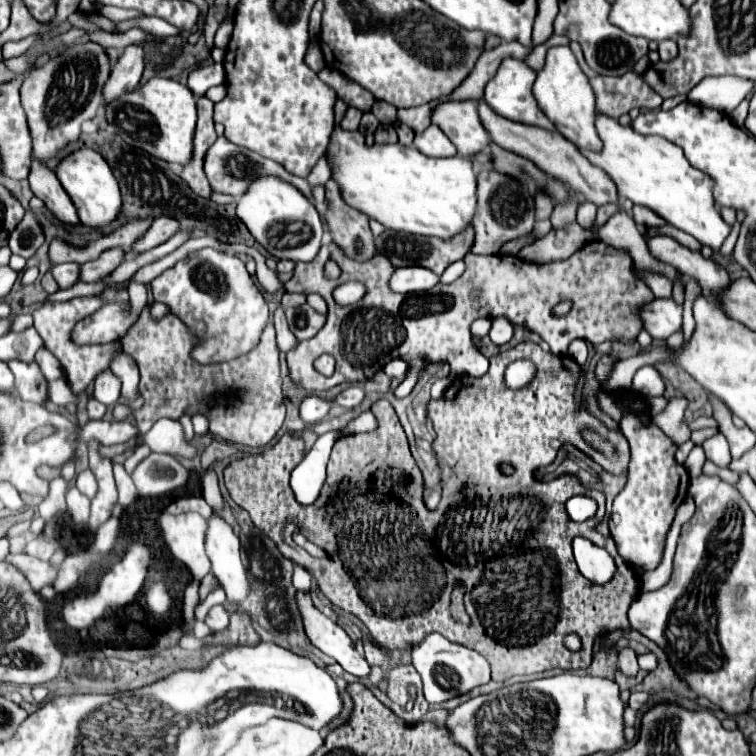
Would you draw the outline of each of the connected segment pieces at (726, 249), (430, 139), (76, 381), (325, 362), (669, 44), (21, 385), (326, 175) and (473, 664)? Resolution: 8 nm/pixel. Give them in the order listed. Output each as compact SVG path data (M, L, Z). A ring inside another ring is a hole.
M735 224L731 236L723 242L723 246L721 246L721 250L719 250L721 256L731 256L731 254L733 254L733 248L735 248L735 242L737 242L737 234L739 234L739 224Z
M435 124L431 128L427 128L425 132L421 132L421 134L415 134L413 146L419 152L423 152L425 156L433 156L433 158L445 158L445 156L455 156L457 154L451 140Z
M85 296L85 298L73 298L67 302L45 302L41 308L37 308L33 312L33 320L35 320L35 330L39 332L39 336L45 342L45 348L61 362L61 368L65 372L65 378L73 390L73 394L81 394L85 392L91 382L105 370L109 370L113 358L121 352L121 344L119 342L111 342L111 344L103 344L103 346L79 346L71 340L71 332L73 326L83 320L85 316L91 316L95 310L99 310L103 306L101 296Z
M329 354L319 356L315 360L315 368L317 368L317 372L321 372L325 376L331 376L335 372L335 360L333 360L333 356L329 356Z
M663 40L663 42L659 42L659 56L661 56L663 62L671 62L673 58L679 56L677 44L673 44L673 40Z
M9 360L9 368L15 376L15 386L23 400L31 400L37 404L47 402L47 380L43 378L35 362L25 364L21 360Z
M323 154L323 156L317 160L317 164L313 166L313 170L309 172L307 180L309 180L311 186L315 186L315 184L325 184L329 178L331 178L331 168L329 168L327 156Z
M437 632L429 634L419 646L415 646L411 650L411 656L413 656L415 670L423 678L423 692L425 692L425 700L429 704L443 704L451 698L471 692L473 688L487 684L491 680L489 662L479 652L475 652L467 646L449 642L447 638L443 638Z

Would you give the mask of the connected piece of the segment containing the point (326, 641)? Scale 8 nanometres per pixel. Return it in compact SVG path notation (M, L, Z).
M297 592L297 602L301 606L301 616L303 616L303 626L305 632L309 636L309 640L327 656L335 658L345 672L353 674L353 676L369 676L371 674L371 666L365 660L363 654L359 654L359 650L355 648L353 640L347 636L347 632L335 624L333 620L329 620L327 616L323 616L313 604L311 604L311 596Z

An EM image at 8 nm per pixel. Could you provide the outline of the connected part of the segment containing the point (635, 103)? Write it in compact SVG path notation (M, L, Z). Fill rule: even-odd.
M629 72L623 76L595 76L591 86L597 94L597 110L605 116L619 118L631 108L659 108L663 98L645 84L643 76Z

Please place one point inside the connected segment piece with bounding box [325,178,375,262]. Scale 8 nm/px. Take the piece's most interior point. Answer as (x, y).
(349, 229)

